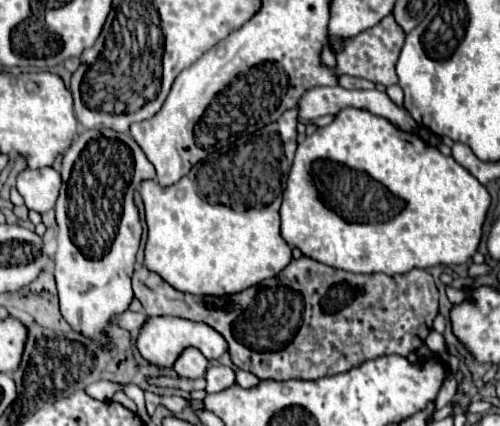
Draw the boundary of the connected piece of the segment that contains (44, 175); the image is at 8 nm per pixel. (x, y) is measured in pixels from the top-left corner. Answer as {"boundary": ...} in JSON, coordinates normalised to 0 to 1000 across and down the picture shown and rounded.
{"boundary":[[[54,394],[34,413],[34,446],[46,460],[50,484],[78,502],[110,484],[118,437],[122,413],[106,394],[78,394],[78,399]]]}

